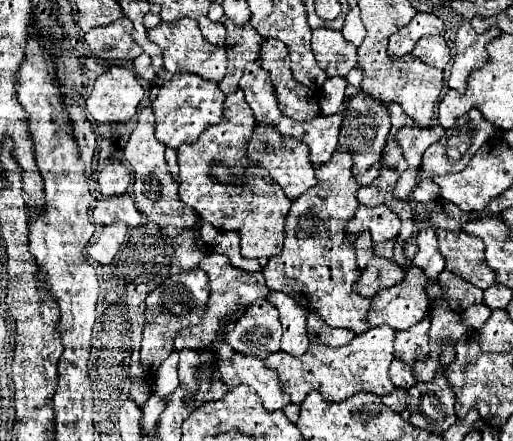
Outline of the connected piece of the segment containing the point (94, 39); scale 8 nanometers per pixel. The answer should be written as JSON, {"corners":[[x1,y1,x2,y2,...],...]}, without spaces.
{"corners":[[121,16,117,22,105,28,93,28,85,34,85,40,93,54,109,60,135,60,143,50,131,38,131,20]]}

